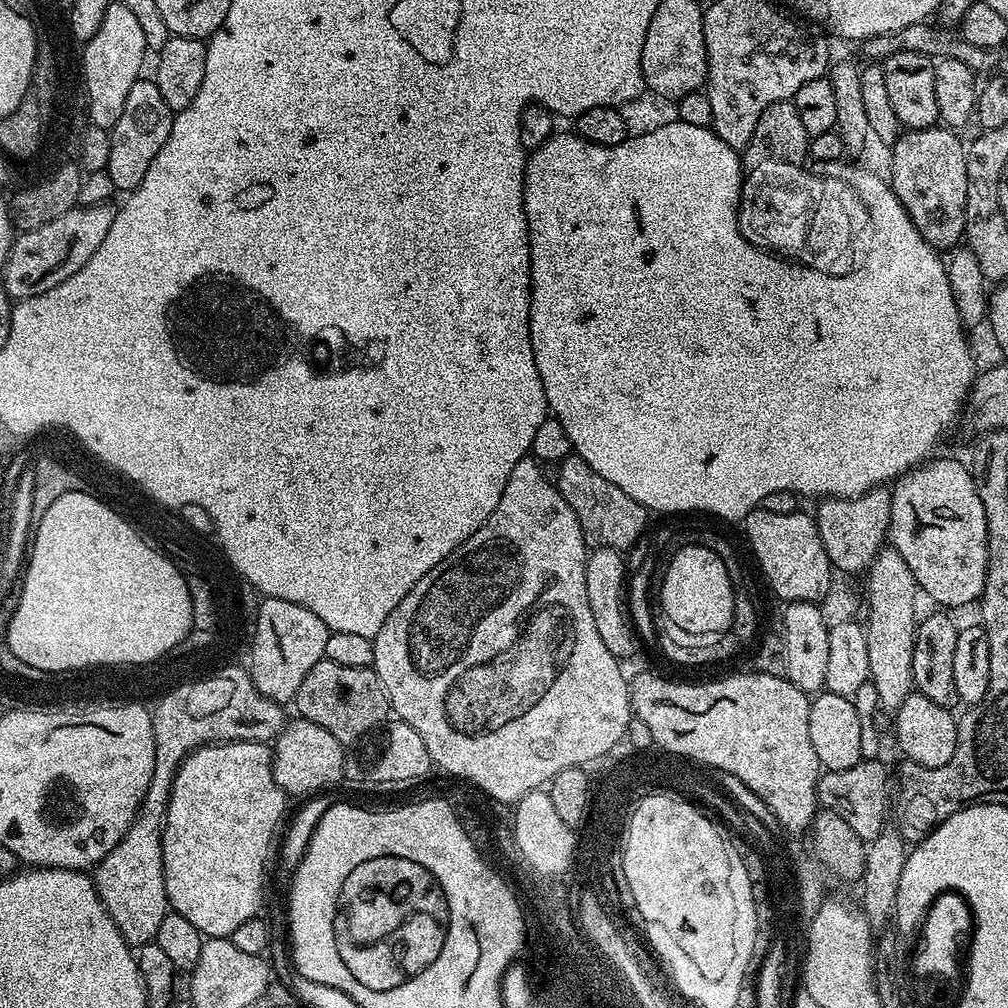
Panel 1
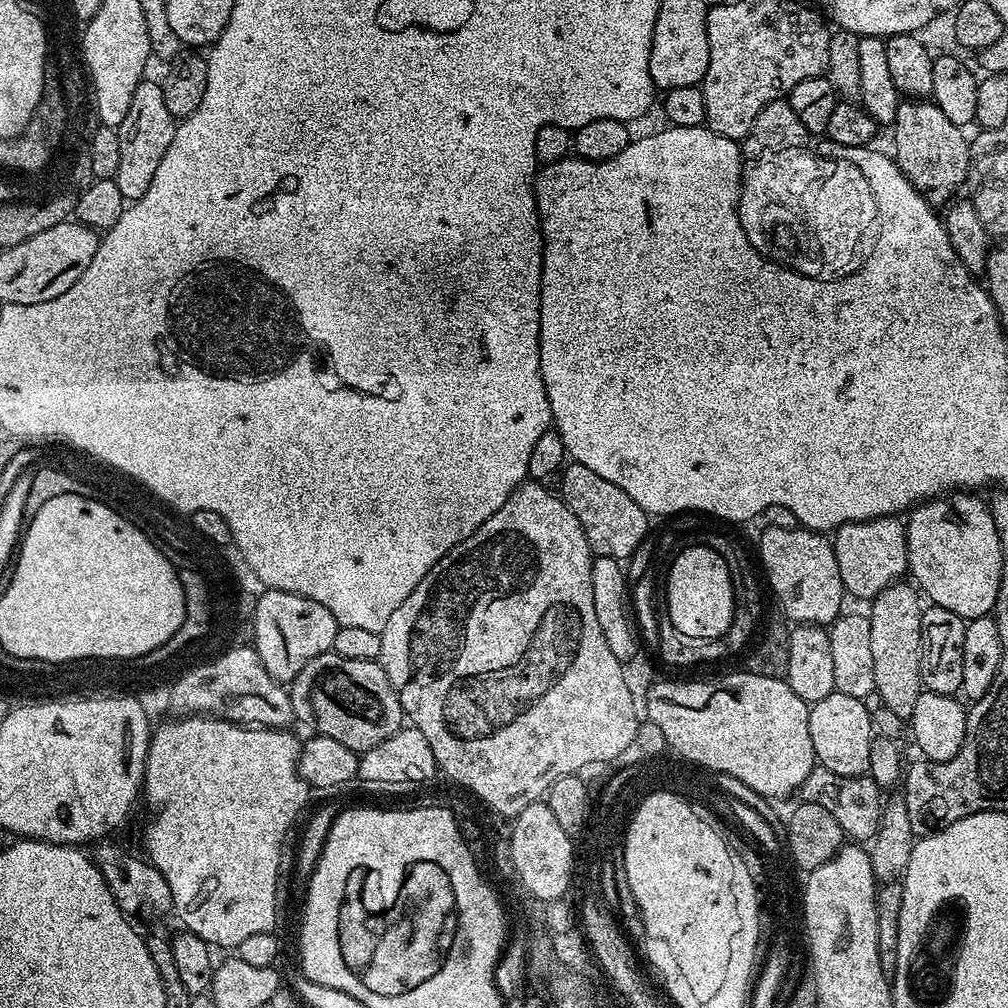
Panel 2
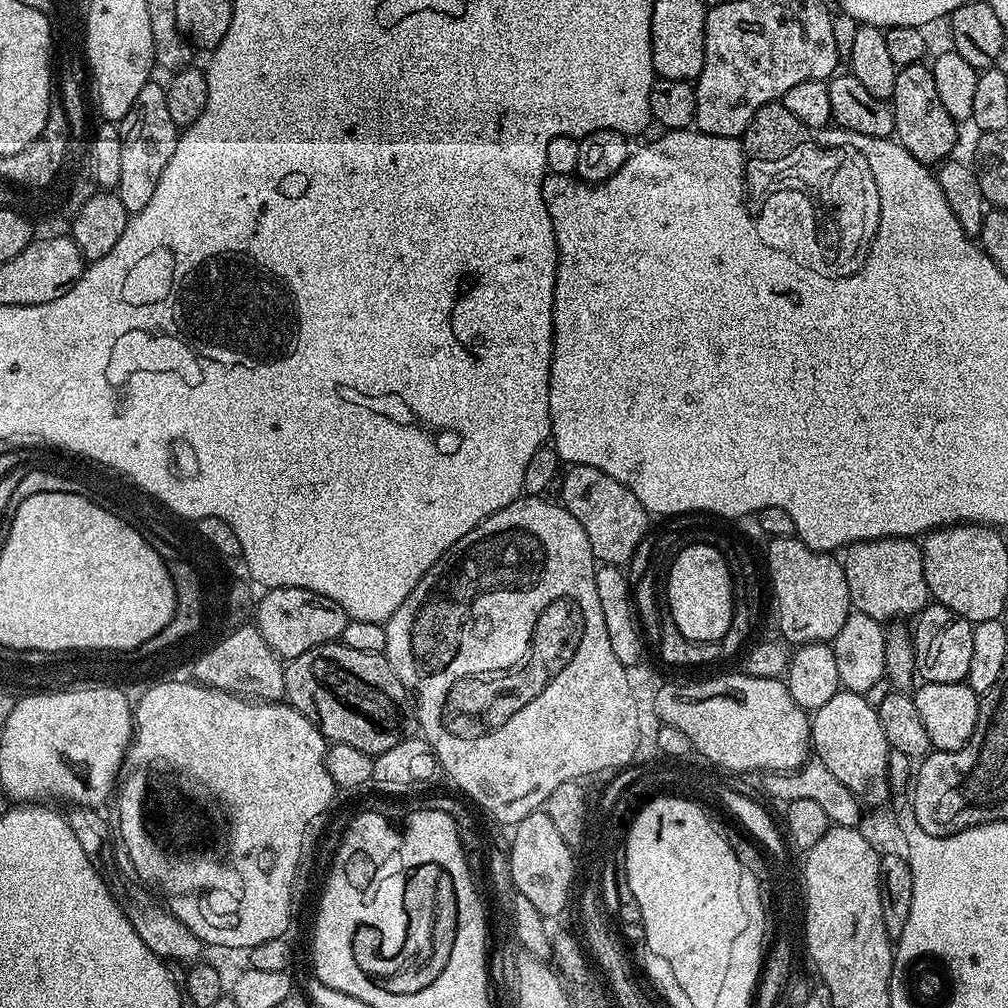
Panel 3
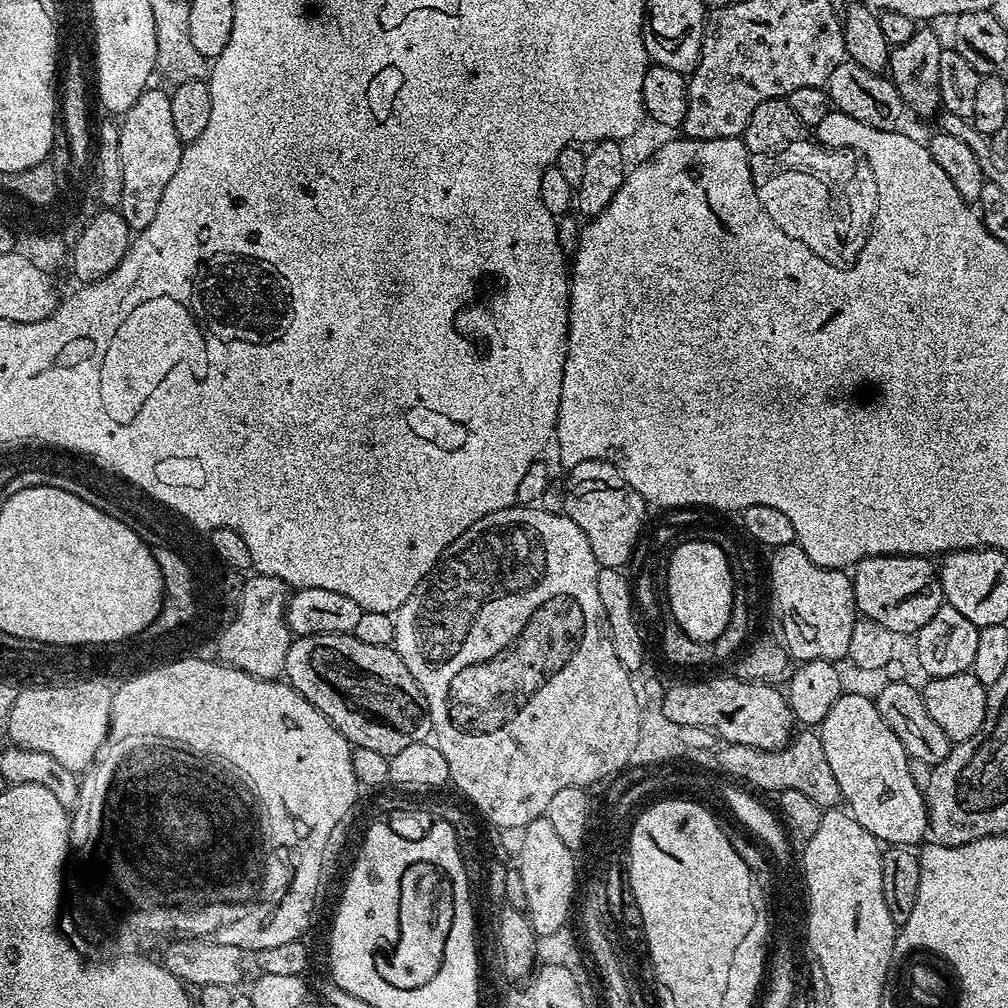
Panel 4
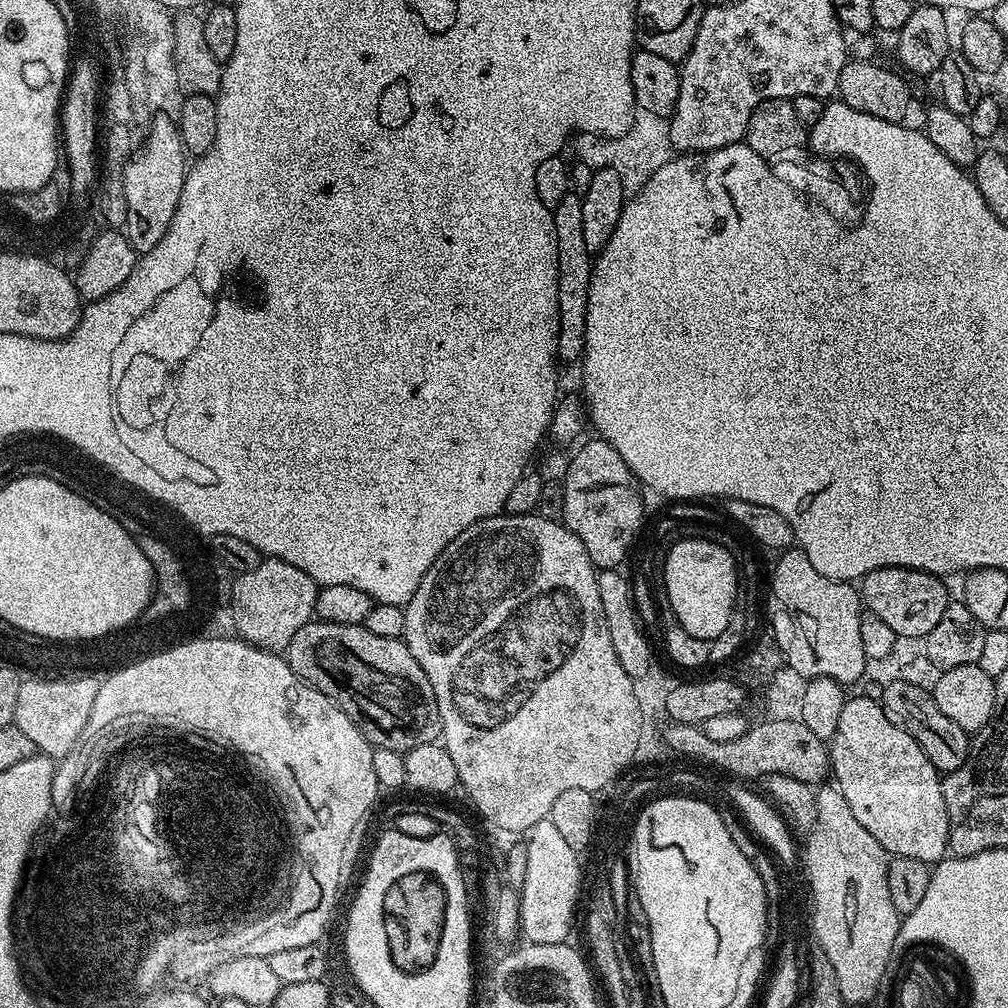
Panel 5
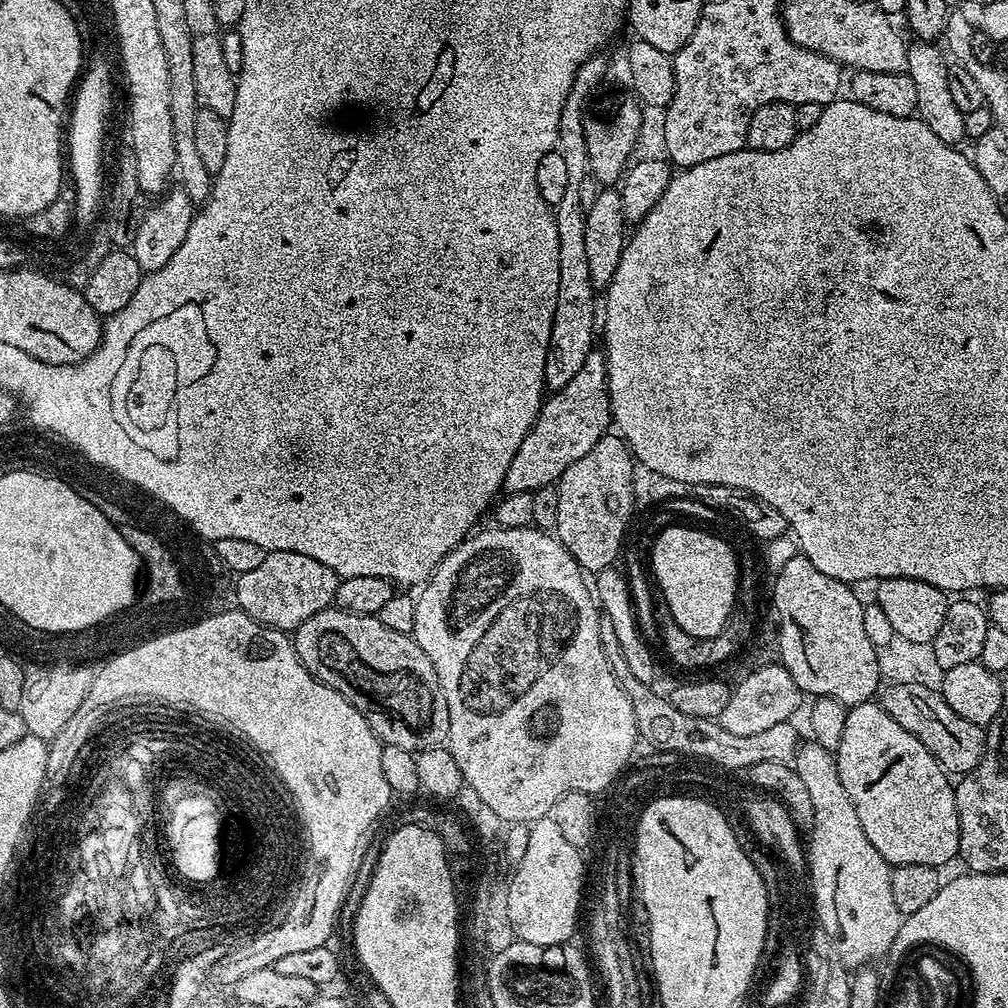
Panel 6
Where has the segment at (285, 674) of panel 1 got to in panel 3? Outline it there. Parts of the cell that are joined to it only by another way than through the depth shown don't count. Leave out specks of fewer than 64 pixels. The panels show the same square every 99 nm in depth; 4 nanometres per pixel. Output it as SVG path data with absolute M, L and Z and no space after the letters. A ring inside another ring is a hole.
M269 588L265 596L255 601L254 626L259 629L273 652L285 661L298 658L298 654L306 654L306 650L314 650L314 646L322 646L339 641L342 630L348 625L348 615L328 602L321 602L322 597L310 590L301 588Z

